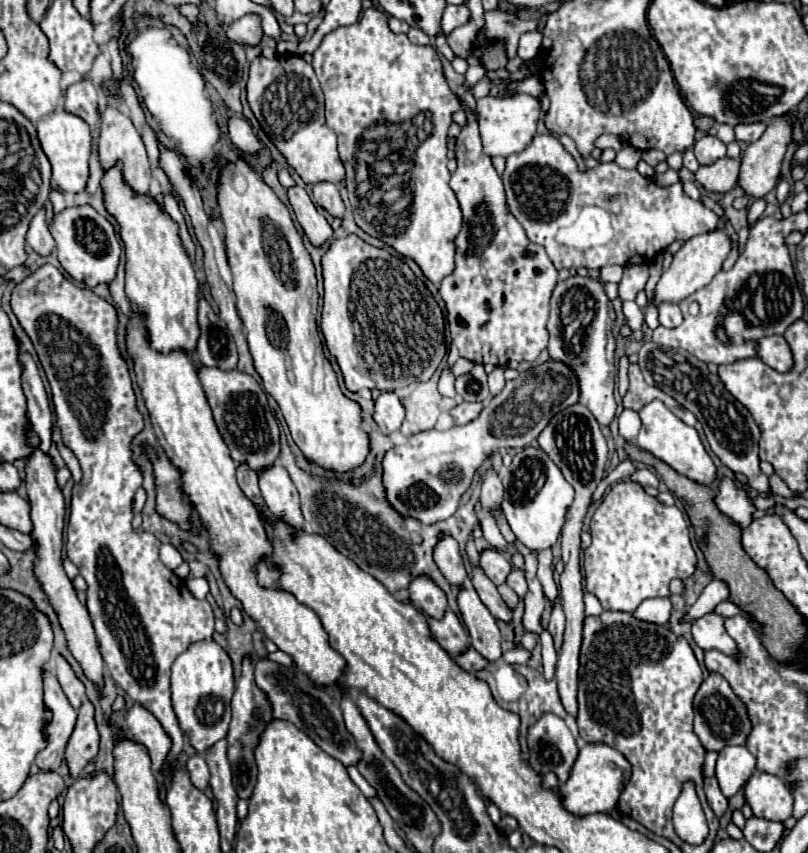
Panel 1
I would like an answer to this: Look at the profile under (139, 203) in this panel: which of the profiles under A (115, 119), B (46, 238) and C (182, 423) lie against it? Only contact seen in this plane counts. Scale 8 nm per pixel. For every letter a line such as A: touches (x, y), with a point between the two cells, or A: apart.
A: touches (124, 179)
B: apart
C: touches (149, 338)

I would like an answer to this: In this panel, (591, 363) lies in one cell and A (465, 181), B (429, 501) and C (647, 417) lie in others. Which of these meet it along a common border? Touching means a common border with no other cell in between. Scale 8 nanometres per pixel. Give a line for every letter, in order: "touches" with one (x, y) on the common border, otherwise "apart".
A: touches (548, 314)
B: touches (573, 373)
C: apart

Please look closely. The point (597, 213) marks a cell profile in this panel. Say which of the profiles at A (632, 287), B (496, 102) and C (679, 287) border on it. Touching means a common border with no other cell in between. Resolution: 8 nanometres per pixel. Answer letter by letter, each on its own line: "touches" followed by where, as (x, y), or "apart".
A: touches (636, 264)
B: touches (522, 149)
C: touches (700, 233)

